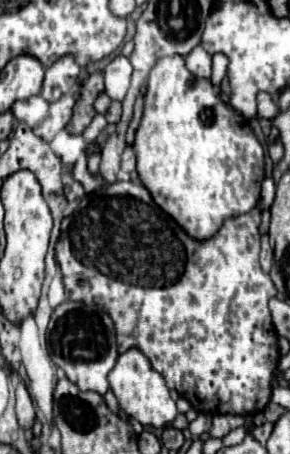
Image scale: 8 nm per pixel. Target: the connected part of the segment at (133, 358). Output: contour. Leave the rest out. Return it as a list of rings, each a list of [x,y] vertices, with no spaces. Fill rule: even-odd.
[[[136,348],[124,352],[124,354],[118,358],[114,370],[112,370],[110,376],[108,376],[108,382],[110,382],[110,388],[112,388],[114,396],[118,398],[120,408],[122,408],[128,416],[136,418],[142,426],[164,428],[164,426],[172,424],[172,420],[174,420],[176,414],[178,414],[176,404],[174,404],[174,400],[170,398],[170,392],[168,392],[168,388],[166,388],[164,378],[162,378],[156,370],[152,370],[150,360],[148,360],[140,350],[136,350]]]

